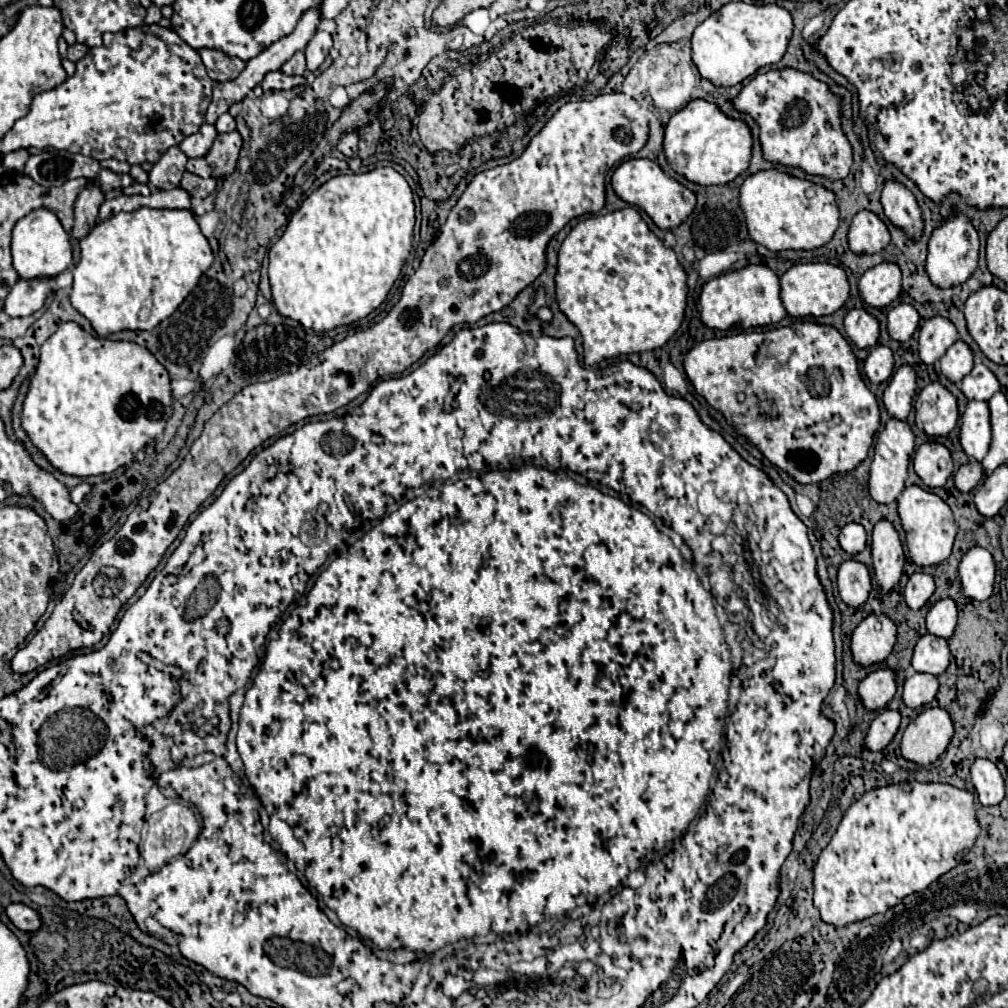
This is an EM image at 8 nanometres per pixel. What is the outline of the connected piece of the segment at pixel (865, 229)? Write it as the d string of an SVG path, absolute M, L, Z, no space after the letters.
M862 210L854 216L848 230L848 244L854 254L876 254L890 242L886 224L870 210Z

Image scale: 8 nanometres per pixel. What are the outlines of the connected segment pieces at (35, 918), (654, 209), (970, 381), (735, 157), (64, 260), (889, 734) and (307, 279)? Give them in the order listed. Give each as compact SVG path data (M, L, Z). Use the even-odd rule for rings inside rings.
M10 904L6 908L6 914L8 914L10 922L16 928L24 930L24 932L36 932L40 928L40 924L42 924L40 914L34 908L26 906L26 904Z
M632 158L622 162L612 176L612 188L622 200L642 208L658 228L666 230L682 224L682 220L686 220L686 216L690 216L690 212L696 208L696 194L684 184L676 182L672 176L664 174L660 164L648 158Z
M980 362L962 380L960 390L966 394L968 400L990 400L1000 390L1000 382L994 376L994 372Z
M698 98L670 118L664 132L664 152L672 170L690 182L702 186L726 184L740 176L750 164L752 130L744 120L728 118L718 104Z
M38 208L16 222L12 232L12 258L14 258L14 270L24 280L38 276L58 276L72 264L70 234L64 230L54 210Z
M882 710L870 724L870 730L868 730L868 736L866 736L866 746L872 750L872 752L880 752L882 748L888 746L888 742L894 738L898 726L900 726L900 712L898 710Z
M392 168L336 176L314 190L292 214L284 234L270 248L270 288L276 310L314 332L328 332L366 318L388 296L412 250L414 200L404 176Z

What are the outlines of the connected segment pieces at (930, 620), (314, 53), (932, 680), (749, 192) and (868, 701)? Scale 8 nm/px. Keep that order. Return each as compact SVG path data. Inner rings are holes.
M942 598L938 600L928 616L926 616L926 628L930 634L934 636L942 636L942 638L950 638L954 634L956 628L956 620L958 620L958 608L956 602L952 598Z
M318 30L318 32L312 36L312 40L308 42L306 50L304 50L304 54L306 54L306 68L308 68L310 72L316 72L318 66L320 66L320 64L324 62L324 58L328 56L330 48L332 48L332 36L330 36L328 32Z
M916 672L904 682L904 702L910 708L920 708L934 700L938 692L938 678L934 674Z
M776 168L748 176L740 188L750 238L768 250L812 250L832 240L840 214L836 194L810 180L784 174Z
M878 668L860 682L858 692L868 710L884 708L896 694L896 676L890 668Z

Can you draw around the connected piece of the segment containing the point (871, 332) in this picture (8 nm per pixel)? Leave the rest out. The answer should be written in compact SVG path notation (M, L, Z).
M854 308L846 314L844 328L848 338L858 346L858 348L872 348L878 342L880 334L880 322L876 316L872 316L864 308Z

